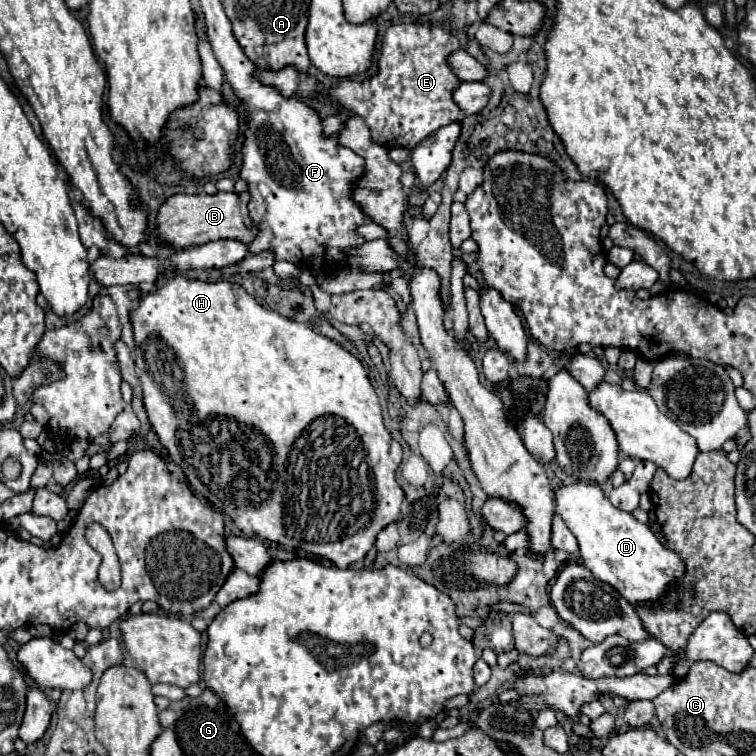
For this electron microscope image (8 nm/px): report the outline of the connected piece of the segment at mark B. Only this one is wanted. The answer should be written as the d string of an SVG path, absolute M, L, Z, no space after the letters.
M218 192L214 196L208 194L174 194L170 196L158 212L158 232L160 238L172 244L174 248L198 246L222 238L242 240L250 244L258 236L258 224L248 214L250 192Z

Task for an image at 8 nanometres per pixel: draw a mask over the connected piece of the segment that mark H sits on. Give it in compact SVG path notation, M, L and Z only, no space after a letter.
M184 276L164 278L154 292L146 292L140 296L138 306L130 314L130 324L134 332L134 362L144 390L144 408L150 414L150 424L158 434L160 444L168 450L170 458L184 470L186 480L190 482L194 492L206 498L218 512L230 516L246 536L258 536L262 540L278 542L280 546L294 550L298 548L306 554L326 558L338 568L348 568L354 562L364 560L364 556L374 546L376 536L388 524L400 520L400 504L406 494L396 482L396 470L402 462L404 450L384 426L380 400L368 380L362 362L344 346L314 332L306 324L294 322L274 310L264 308L240 284L232 284L226 280L204 282L188 280Z

